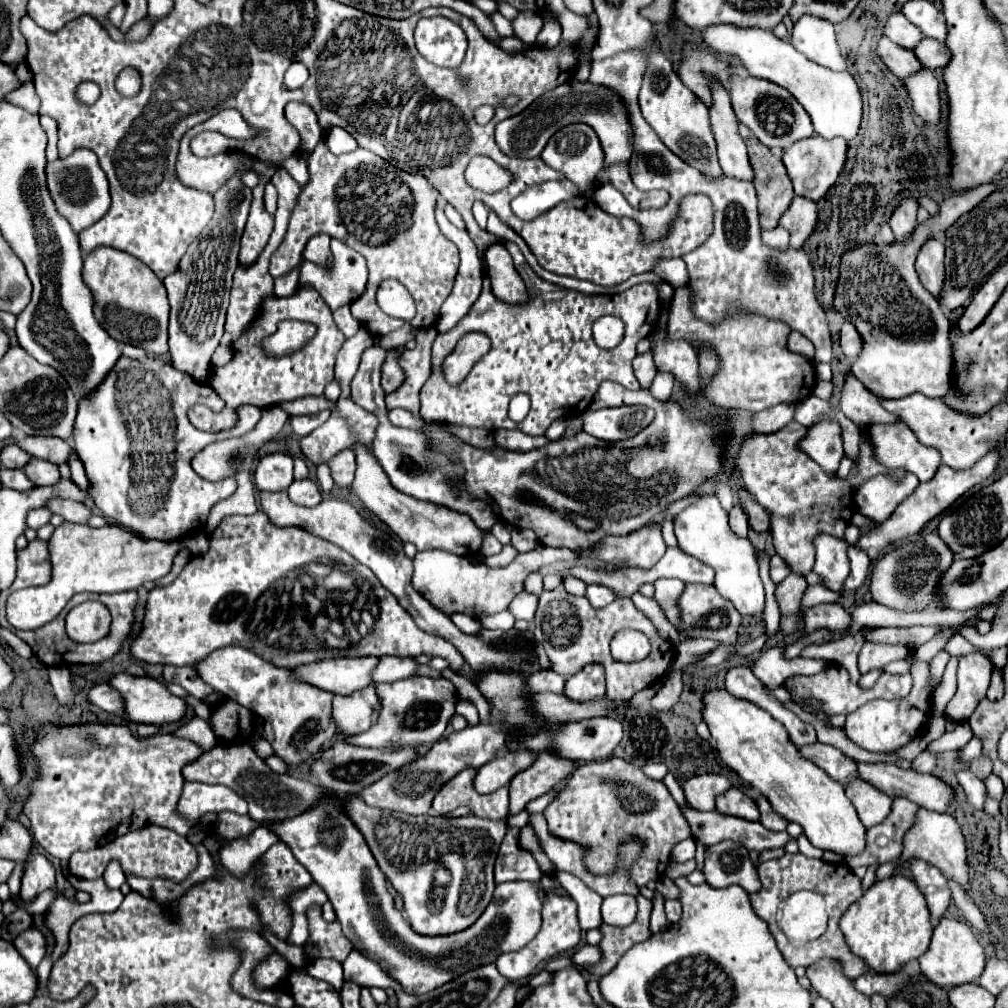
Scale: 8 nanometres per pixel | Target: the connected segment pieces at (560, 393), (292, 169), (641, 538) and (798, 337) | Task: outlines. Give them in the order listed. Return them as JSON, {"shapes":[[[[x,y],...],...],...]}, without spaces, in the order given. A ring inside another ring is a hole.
{"shapes":[[[[483,280],[483,292],[481,292],[479,300],[473,304],[473,308],[469,310],[469,314],[453,330],[449,330],[447,334],[439,334],[435,338],[433,358],[431,358],[431,364],[433,364],[431,378],[425,382],[425,386],[421,390],[421,410],[419,412],[421,412],[423,420],[437,422],[437,424],[485,428],[489,432],[495,432],[501,428],[509,428],[509,430],[517,428],[529,436],[543,436],[555,418],[579,416],[581,412],[585,412],[593,400],[593,394],[597,392],[597,388],[603,380],[619,382],[629,390],[639,388],[639,382],[633,374],[631,360],[637,354],[637,350],[635,350],[637,342],[641,338],[649,336],[658,326],[659,292],[657,292],[655,284],[637,284],[625,292],[611,294],[611,296],[609,294],[581,294],[575,290],[555,286],[551,282],[547,282],[547,290],[539,284],[533,284],[531,288],[533,290],[531,290],[531,296],[527,302],[507,304],[507,302],[499,302],[491,292],[491,282]],[[605,314],[615,314],[625,322],[625,338],[617,348],[611,348],[611,350],[599,348],[591,334],[593,322]],[[469,332],[487,334],[491,340],[491,350],[473,366],[473,370],[461,384],[453,386],[445,380],[445,376],[441,372],[441,364],[453,352],[453,348],[461,340],[461,336],[465,336]],[[519,392],[529,394],[531,410],[521,424],[515,424],[507,416],[507,406],[509,406],[509,400]]],[[[293,156],[289,160],[283,162],[283,168],[297,180],[299,186],[305,186],[305,182],[309,182],[309,172],[307,172],[307,162],[303,162],[303,158]]],[[[643,526],[629,536],[621,538],[605,538],[605,542],[597,544],[593,552],[585,552],[583,556],[599,558],[599,560],[627,560],[629,566],[651,568],[665,554],[665,542],[661,538],[659,526]]],[[[791,332],[791,334],[789,334],[789,342],[787,342],[787,346],[793,348],[797,354],[805,354],[809,360],[815,356],[815,348],[813,348],[813,344],[811,344],[803,334],[799,334],[799,332]]]]}

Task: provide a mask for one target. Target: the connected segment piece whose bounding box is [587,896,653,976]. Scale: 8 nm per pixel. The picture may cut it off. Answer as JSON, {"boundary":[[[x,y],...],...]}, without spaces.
{"boundary":[[[637,896],[637,902],[639,902],[639,914],[633,924],[629,924],[625,928],[617,928],[617,926],[609,926],[609,924],[599,926],[599,930],[603,934],[603,938],[599,942],[601,962],[587,968],[591,974],[603,976],[603,974],[611,972],[615,968],[615,964],[619,962],[621,954],[625,954],[625,950],[629,950],[633,944],[639,944],[651,936],[649,914],[651,914],[653,904],[651,904],[651,900],[647,900],[643,896]]]}

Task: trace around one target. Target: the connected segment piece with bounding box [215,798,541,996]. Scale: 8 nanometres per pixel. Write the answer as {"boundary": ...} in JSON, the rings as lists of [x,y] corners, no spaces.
{"boundary":[[[327,798],[309,812],[279,824],[257,824],[249,816],[221,812],[215,822],[215,832],[227,840],[235,840],[249,836],[257,826],[271,828],[277,832],[279,840],[289,844],[295,858],[313,876],[313,882],[329,896],[343,934],[353,942],[353,948],[367,958],[379,960],[385,972],[397,980],[407,994],[425,994],[473,968],[493,964],[499,954],[521,950],[541,928],[537,886],[531,882],[503,882],[495,888],[491,904],[471,928],[453,936],[419,936],[395,908],[393,896],[387,890],[387,878],[379,870],[365,838],[361,838],[353,822],[345,818],[341,798]]]}

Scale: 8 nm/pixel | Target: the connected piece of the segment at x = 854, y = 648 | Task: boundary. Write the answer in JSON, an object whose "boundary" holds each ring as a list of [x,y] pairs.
{"boundary":[[[859,632],[855,636],[845,636],[837,642],[829,642],[829,644],[821,644],[821,646],[805,646],[799,656],[801,658],[825,658],[829,662],[841,662],[841,666],[845,666],[855,680],[859,680],[859,668],[857,668],[857,654],[861,650],[865,642],[865,634]]]}

